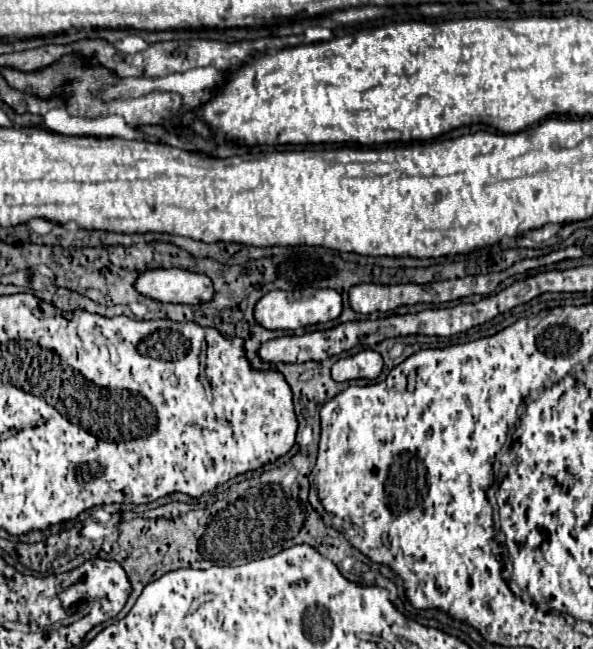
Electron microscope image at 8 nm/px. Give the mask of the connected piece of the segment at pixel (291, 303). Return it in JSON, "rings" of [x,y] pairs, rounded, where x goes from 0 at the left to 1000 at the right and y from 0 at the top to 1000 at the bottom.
{"rings":[[[523,444],[523,447],[459,447],[445,453],[428,471],[428,490],[438,502],[452,508],[499,508],[523,499],[546,499],[567,493],[577,481],[577,456],[556,444]]]}

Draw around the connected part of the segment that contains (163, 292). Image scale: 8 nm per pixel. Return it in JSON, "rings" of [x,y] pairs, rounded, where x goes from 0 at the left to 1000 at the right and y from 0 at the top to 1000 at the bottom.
{"rings":[[[304,413],[243,416],[233,422],[226,444],[246,459],[256,459],[266,465],[290,465],[290,468],[341,468],[341,465],[351,465],[351,459],[358,459],[358,435],[351,435],[344,422],[324,422]]]}

